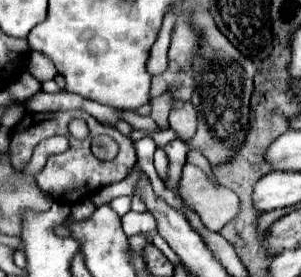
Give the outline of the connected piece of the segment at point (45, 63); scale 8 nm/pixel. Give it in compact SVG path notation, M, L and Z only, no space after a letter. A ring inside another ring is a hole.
M32 51L28 55L28 71L32 77L36 77L40 83L54 79L56 77L56 67L54 63L50 63L50 59L46 59L46 55L42 55L40 51Z

